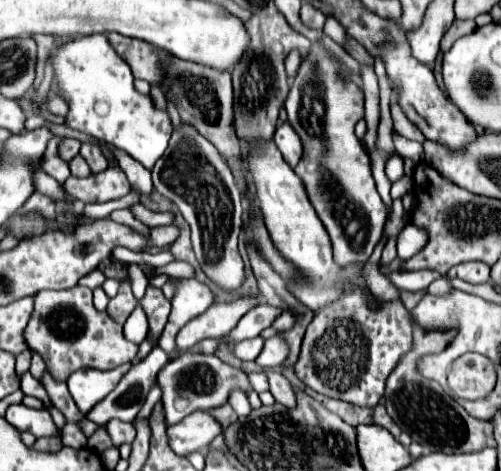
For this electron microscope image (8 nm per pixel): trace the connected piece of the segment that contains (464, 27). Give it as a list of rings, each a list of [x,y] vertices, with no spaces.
[[[454,20],[454,24],[448,28],[448,32],[446,32],[444,38],[442,38],[442,44],[440,44],[442,52],[448,52],[450,46],[452,46],[460,36],[472,32],[474,28],[476,28],[474,20]]]

